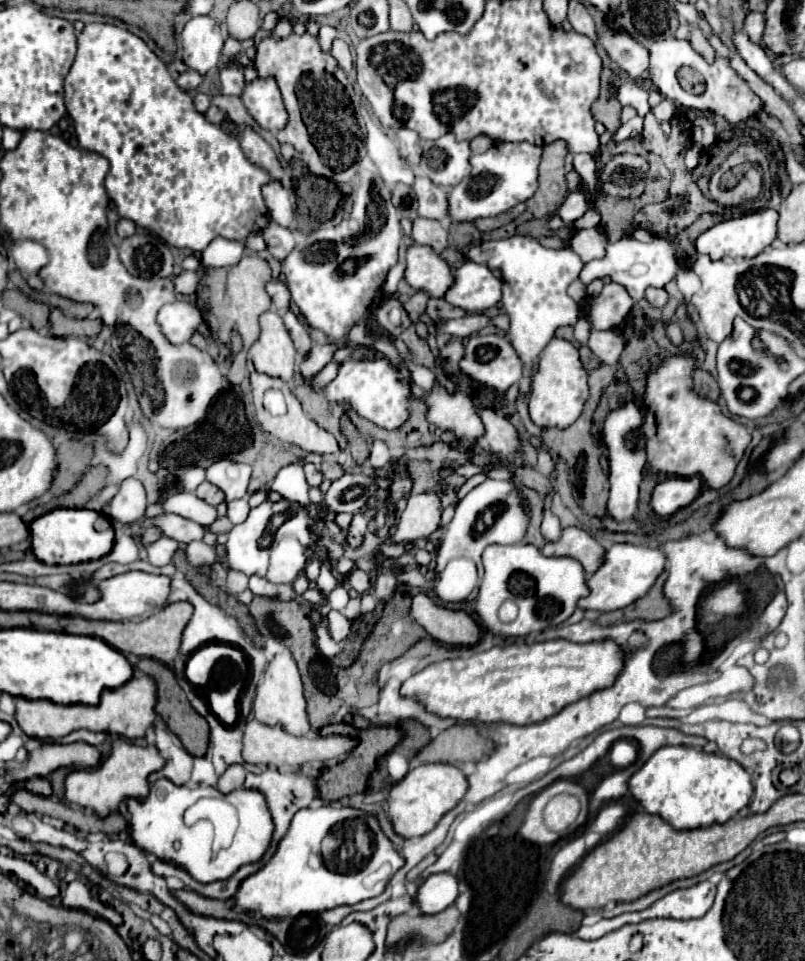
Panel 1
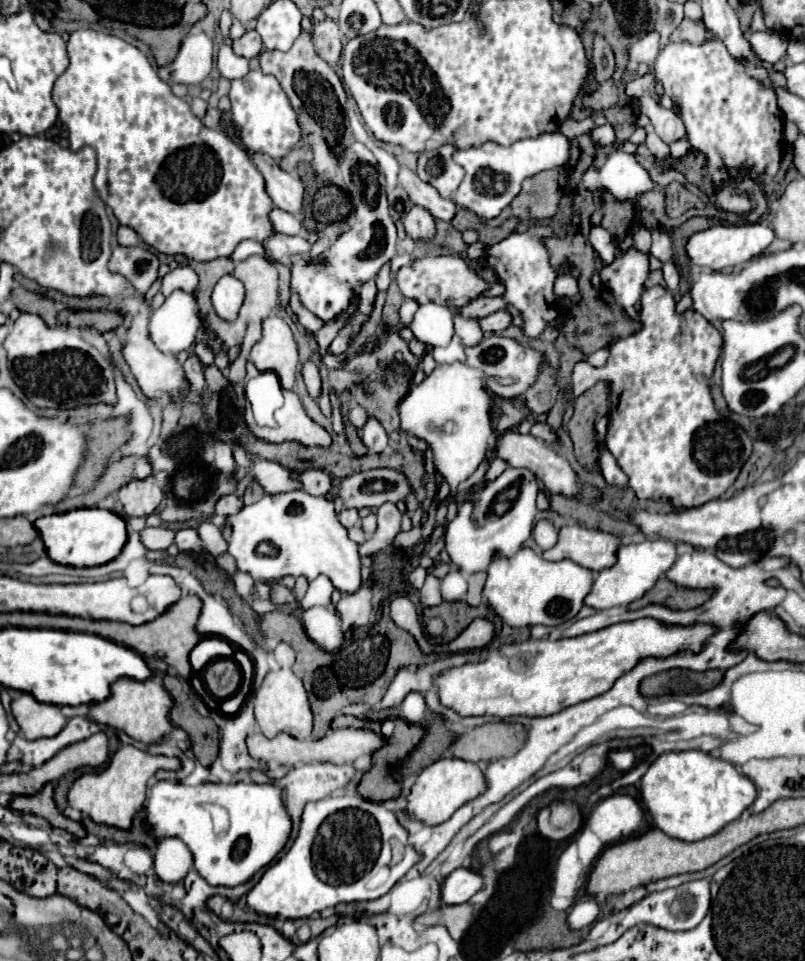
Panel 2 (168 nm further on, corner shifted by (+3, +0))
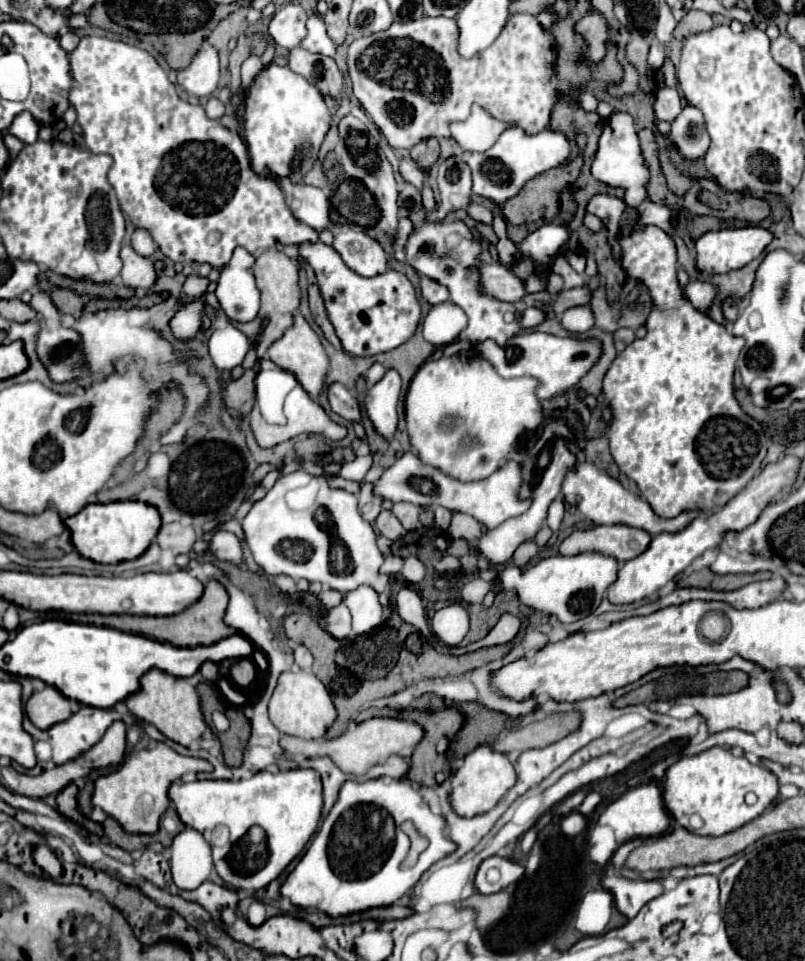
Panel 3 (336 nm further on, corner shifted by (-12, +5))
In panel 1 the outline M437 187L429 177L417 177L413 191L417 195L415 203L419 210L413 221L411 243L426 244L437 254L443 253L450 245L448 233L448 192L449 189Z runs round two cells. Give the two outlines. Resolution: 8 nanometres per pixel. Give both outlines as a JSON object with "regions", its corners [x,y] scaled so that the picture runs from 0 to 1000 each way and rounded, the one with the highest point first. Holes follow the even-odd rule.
{"regions":[[[[518,184],[513,190],[513,199],[518,203],[516,211],[520,219],[519,226],[540,228],[555,232],[557,227],[557,200],[558,197],[543,195],[533,184]]],[[[516,224],[514,229],[511,253],[529,254],[540,263],[550,263],[560,253],[555,232],[519,226],[518,224]]]]}

